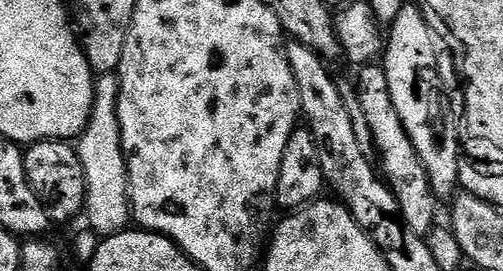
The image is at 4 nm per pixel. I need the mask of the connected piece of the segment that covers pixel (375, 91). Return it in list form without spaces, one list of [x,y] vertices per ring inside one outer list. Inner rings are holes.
[[[378,63],[374,64],[364,64],[362,67],[358,69],[359,77],[355,80],[355,96],[359,99],[359,112],[358,115],[361,117],[363,115],[363,120],[367,123],[367,128],[371,131],[371,140],[375,143],[375,148],[379,151],[379,160],[377,156],[377,164],[381,169],[382,179],[387,181],[387,186],[390,188],[391,193],[397,198],[397,202],[399,203],[399,209],[401,210],[401,214],[403,215],[404,220],[406,220],[407,225],[409,226],[409,230],[413,230],[417,235],[426,237],[428,232],[431,231],[437,224],[437,219],[435,219],[435,207],[437,207],[437,201],[435,199],[435,195],[433,194],[433,190],[429,186],[429,178],[427,177],[427,171],[425,170],[425,166],[421,162],[421,158],[417,158],[417,150],[413,150],[413,142],[409,142],[409,134],[405,130],[405,126],[401,122],[401,114],[397,114],[397,106],[393,106],[393,98],[389,94],[389,78],[385,74],[385,70]]]

